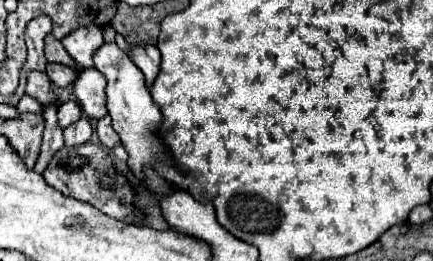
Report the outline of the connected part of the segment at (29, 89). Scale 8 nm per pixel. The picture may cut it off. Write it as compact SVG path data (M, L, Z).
M27 72L27 86L25 86L25 94L35 98L39 104L49 104L49 102L57 102L57 96L53 92L53 88L49 88L49 76L43 72Z

